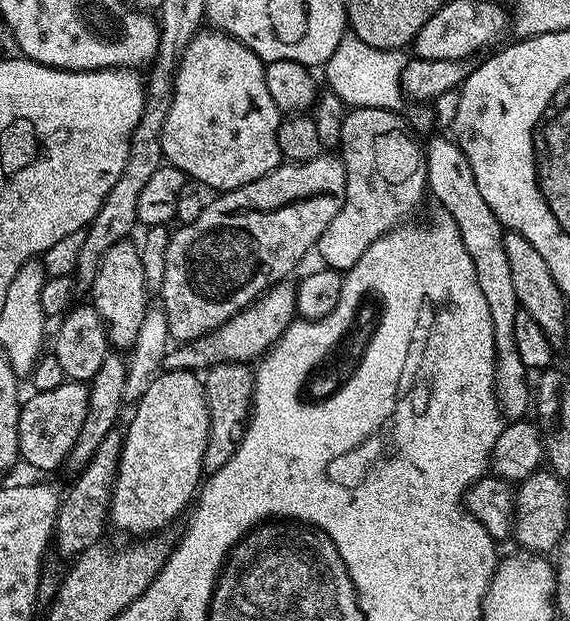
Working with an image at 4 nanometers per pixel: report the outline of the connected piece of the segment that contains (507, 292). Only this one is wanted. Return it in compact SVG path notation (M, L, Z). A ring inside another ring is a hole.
M433 138L429 146L427 142L424 147L427 190L441 205L440 209L449 214L451 220L455 220L459 236L463 240L463 248L467 248L467 256L471 256L471 264L475 264L475 276L479 276L479 288L487 300L487 309L491 311L491 324L495 332L497 403L506 419L521 420L531 410L531 374L526 370L515 345L515 316L519 307L507 252L503 248L503 236L507 231L495 216L495 212L491 212L487 200L483 200L479 193L471 164L467 164L467 156L463 156L456 141L446 138Z

